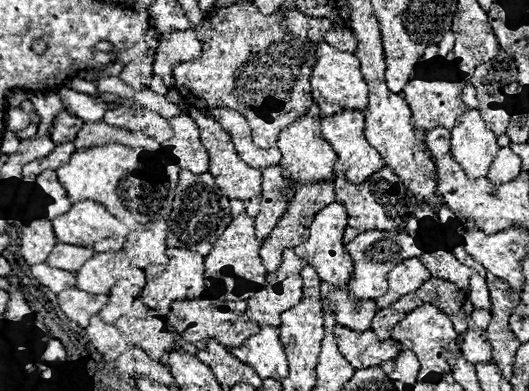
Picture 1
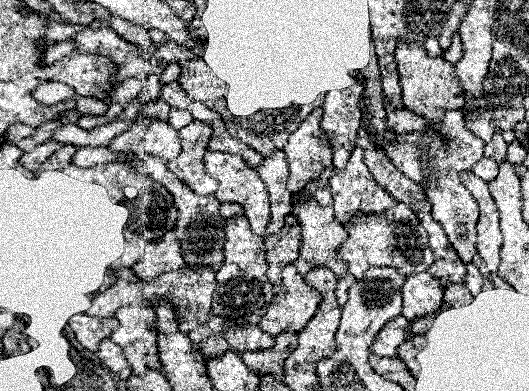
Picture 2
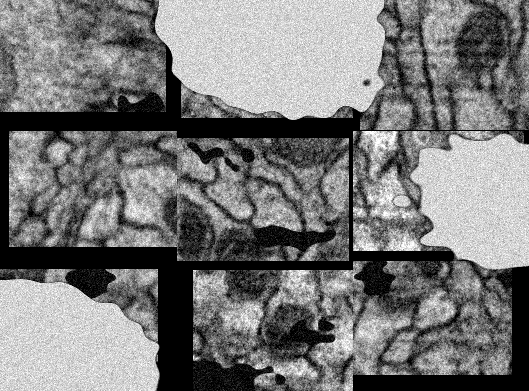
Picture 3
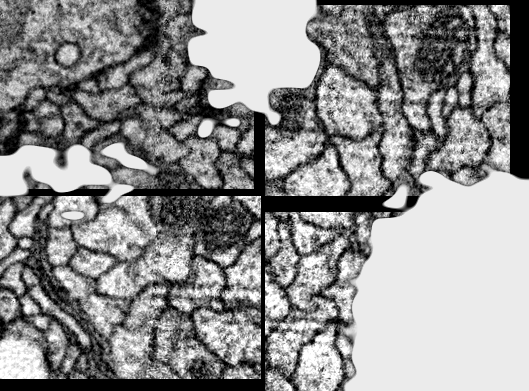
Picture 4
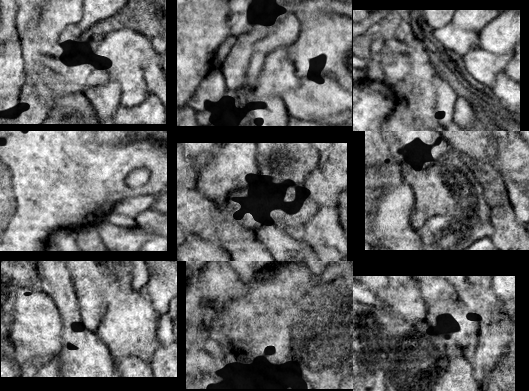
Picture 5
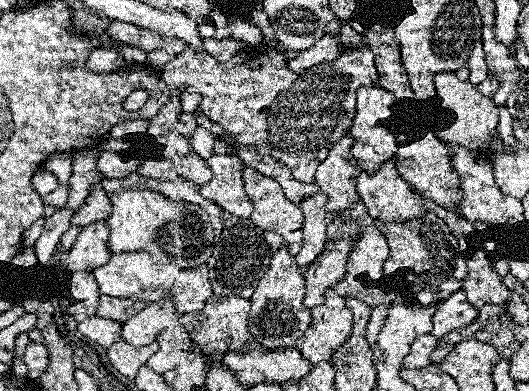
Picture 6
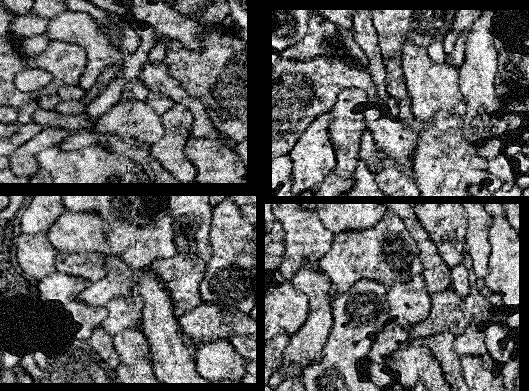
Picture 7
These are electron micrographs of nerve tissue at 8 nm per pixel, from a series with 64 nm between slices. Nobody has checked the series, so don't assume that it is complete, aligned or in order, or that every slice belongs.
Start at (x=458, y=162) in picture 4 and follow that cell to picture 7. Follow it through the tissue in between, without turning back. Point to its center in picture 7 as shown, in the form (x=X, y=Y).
(x=432, y=86)

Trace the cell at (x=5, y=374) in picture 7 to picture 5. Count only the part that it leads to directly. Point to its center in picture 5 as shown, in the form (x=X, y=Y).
(x=420, y=87)

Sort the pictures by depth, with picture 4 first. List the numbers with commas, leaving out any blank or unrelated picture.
4, 1, 5, 6, 3, 2, 7

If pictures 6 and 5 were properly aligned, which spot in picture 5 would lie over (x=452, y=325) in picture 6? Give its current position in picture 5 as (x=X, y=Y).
(x=100, y=14)

